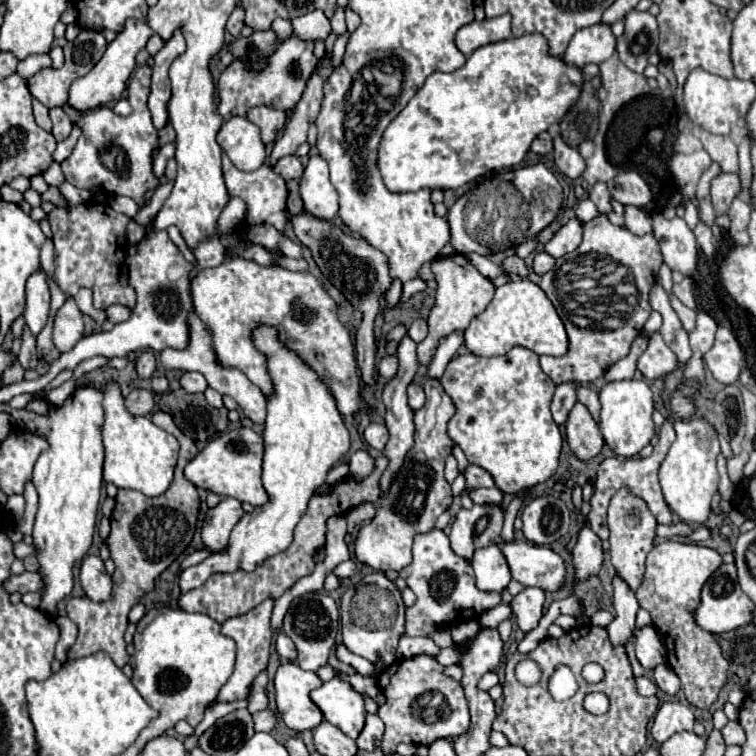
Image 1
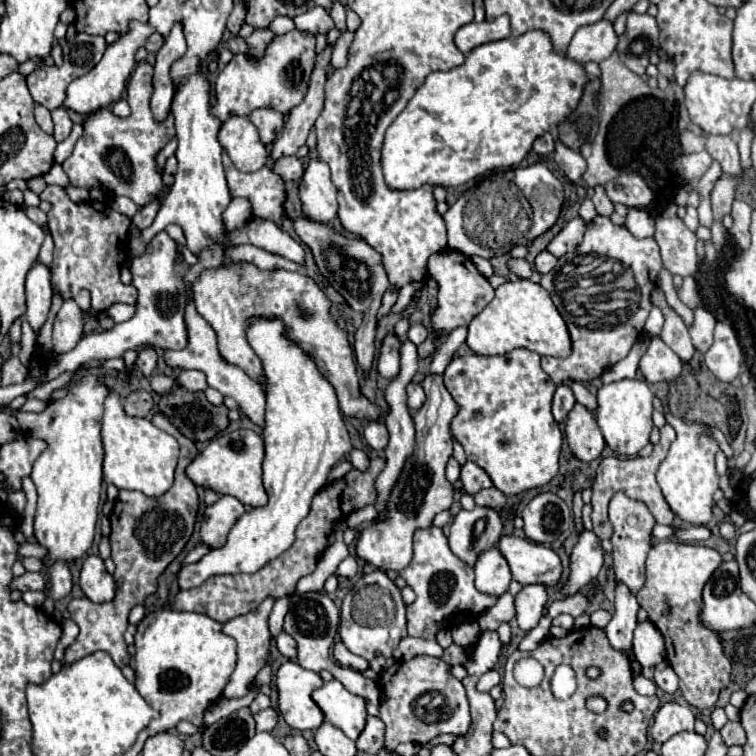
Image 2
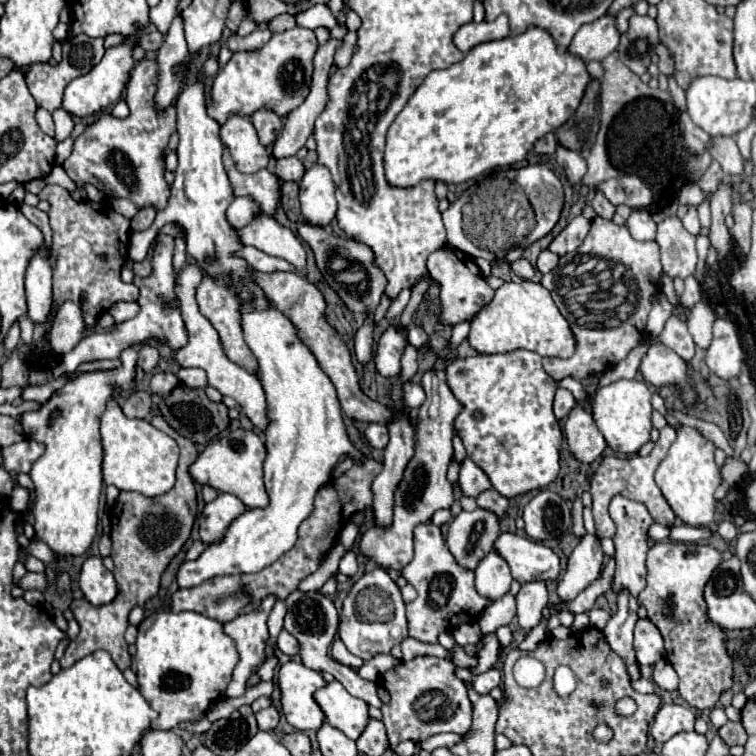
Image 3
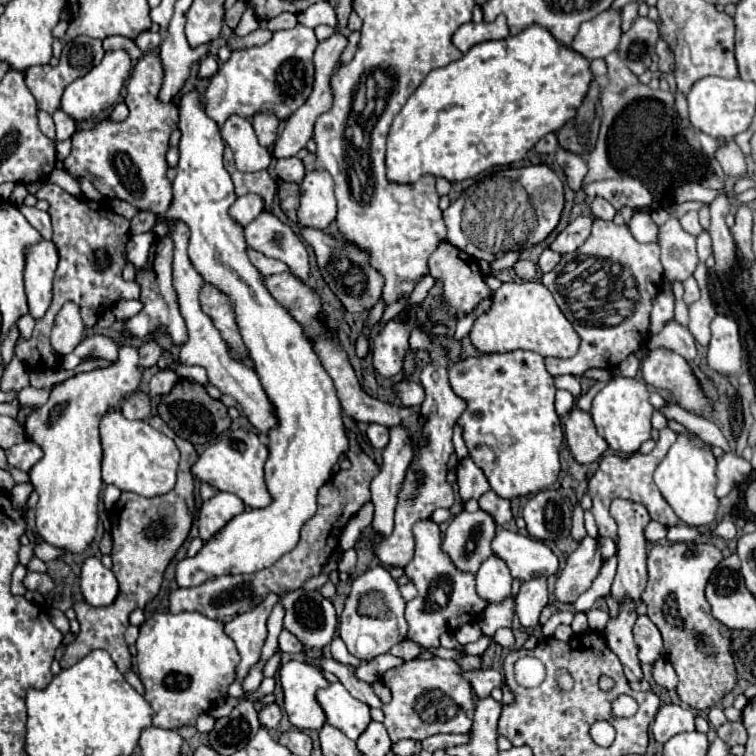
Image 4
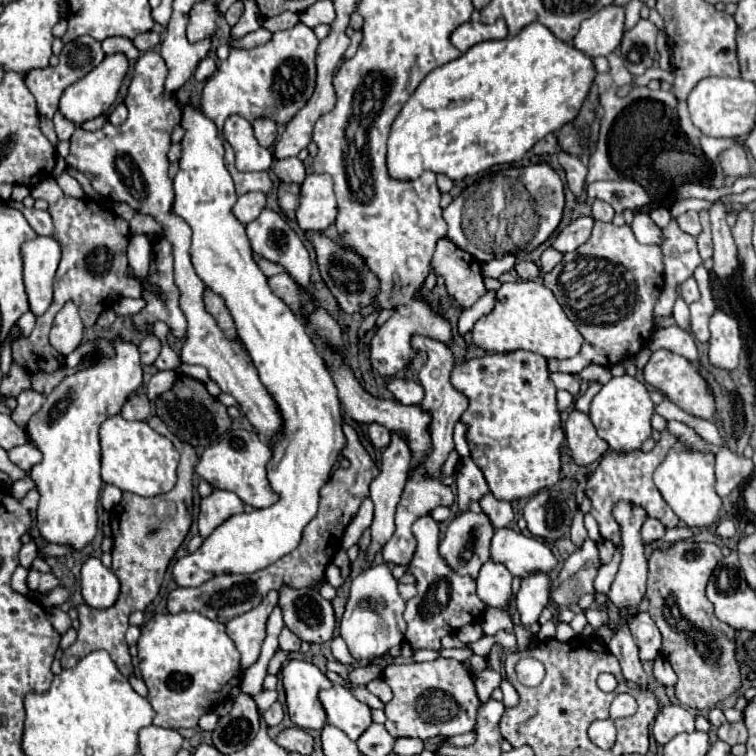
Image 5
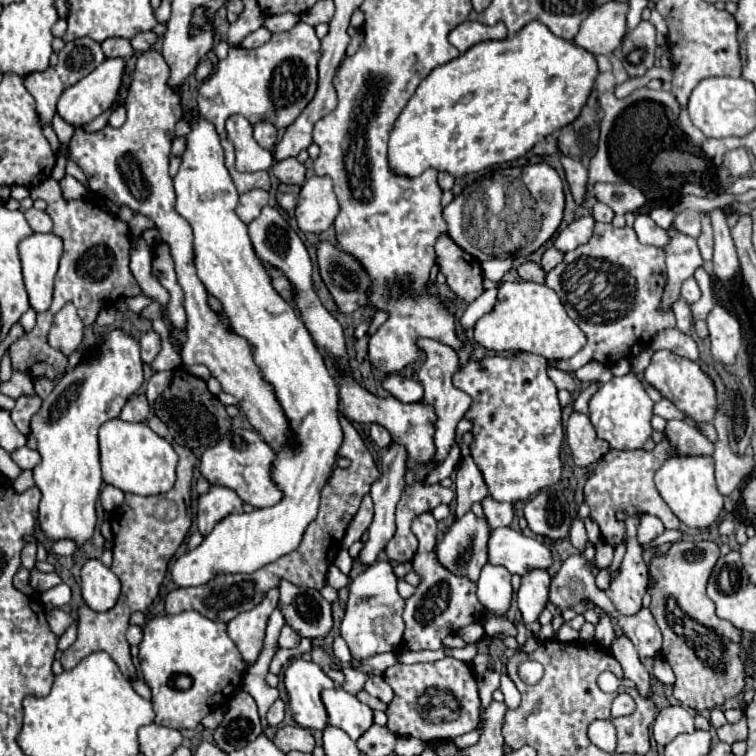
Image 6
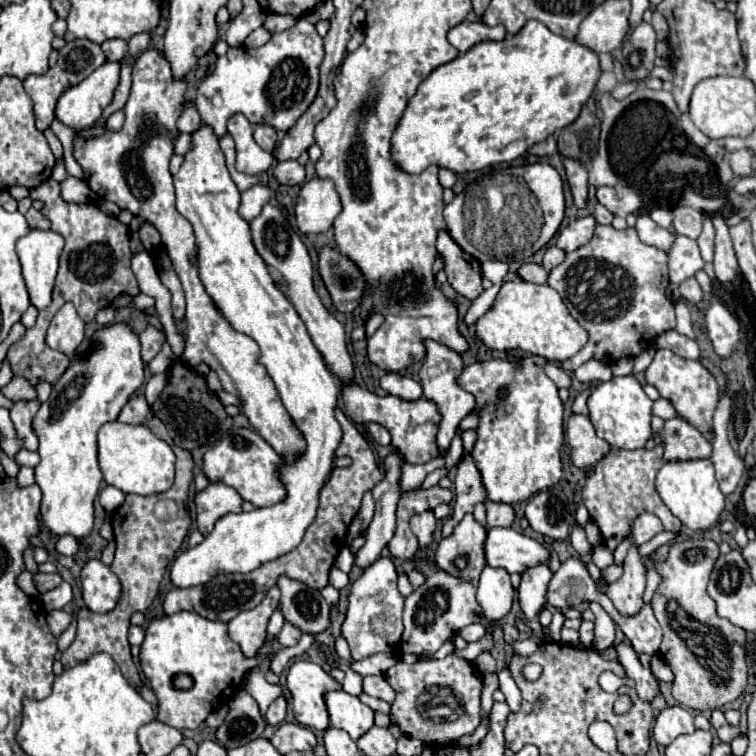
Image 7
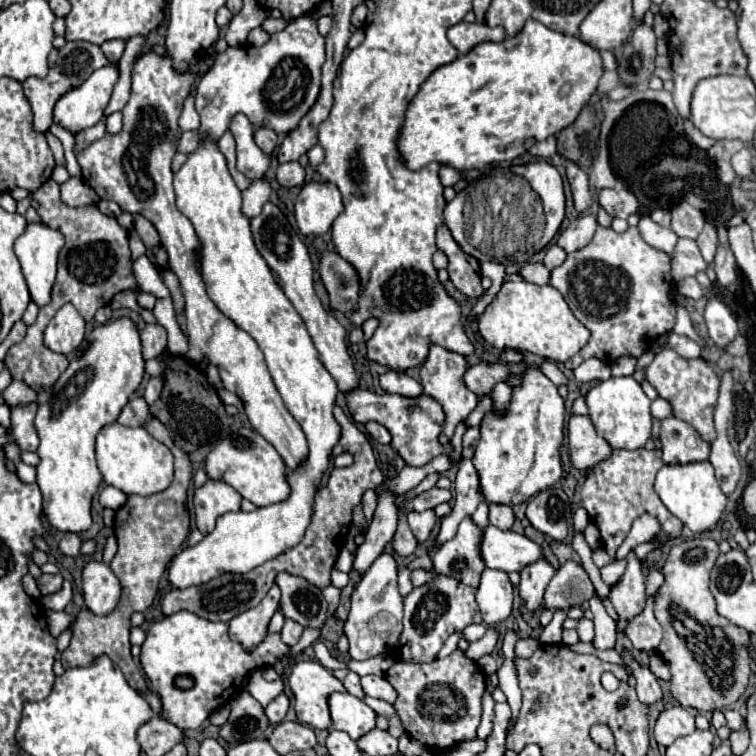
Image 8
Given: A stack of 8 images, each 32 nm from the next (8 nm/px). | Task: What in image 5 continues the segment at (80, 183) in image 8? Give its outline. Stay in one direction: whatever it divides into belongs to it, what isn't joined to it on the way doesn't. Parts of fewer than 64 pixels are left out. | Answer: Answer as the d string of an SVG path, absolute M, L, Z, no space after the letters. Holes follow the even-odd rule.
M64 172L62 176L58 176L56 182L58 182L58 186L62 188L62 192L64 192L66 196L72 196L72 198L86 198L82 186L80 186L68 172Z

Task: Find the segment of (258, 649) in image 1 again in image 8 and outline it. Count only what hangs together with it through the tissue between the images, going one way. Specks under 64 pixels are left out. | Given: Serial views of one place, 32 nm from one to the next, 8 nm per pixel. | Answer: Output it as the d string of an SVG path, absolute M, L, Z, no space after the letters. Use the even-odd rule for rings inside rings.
M274 584L256 608L250 608L230 620L228 624L230 638L236 642L242 642L242 646L248 650L258 646L268 632L270 618L278 610L278 600L280 600L280 588Z

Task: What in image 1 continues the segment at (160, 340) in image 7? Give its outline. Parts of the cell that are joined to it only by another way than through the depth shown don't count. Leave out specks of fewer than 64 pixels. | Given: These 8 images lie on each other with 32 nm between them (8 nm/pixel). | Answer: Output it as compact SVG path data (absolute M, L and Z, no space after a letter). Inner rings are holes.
M144 350L138 358L136 358L136 370L140 378L150 378L156 370L156 356L152 350Z

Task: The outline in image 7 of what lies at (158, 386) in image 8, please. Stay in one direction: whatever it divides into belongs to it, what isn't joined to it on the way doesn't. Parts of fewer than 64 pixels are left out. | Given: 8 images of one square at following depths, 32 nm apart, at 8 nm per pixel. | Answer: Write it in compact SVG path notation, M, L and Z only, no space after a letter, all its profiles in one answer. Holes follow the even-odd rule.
M156 374L156 376L152 376L148 380L148 384L146 384L146 400L148 400L148 404L152 404L160 396L164 386L166 386L166 374Z

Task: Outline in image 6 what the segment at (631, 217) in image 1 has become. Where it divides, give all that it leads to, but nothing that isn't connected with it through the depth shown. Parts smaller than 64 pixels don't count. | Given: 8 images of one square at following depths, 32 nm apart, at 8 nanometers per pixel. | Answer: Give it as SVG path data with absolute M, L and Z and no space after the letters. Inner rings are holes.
M636 214L634 230L636 230L636 236L642 244L666 248L666 244L670 242L670 234L664 228L660 228L648 214Z

